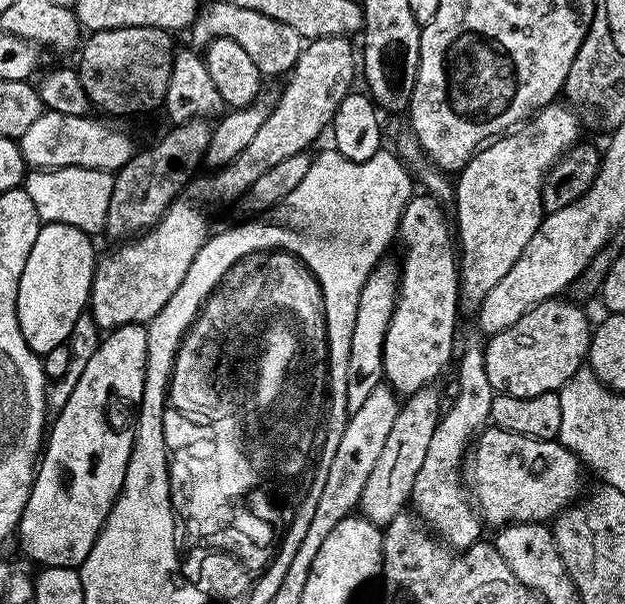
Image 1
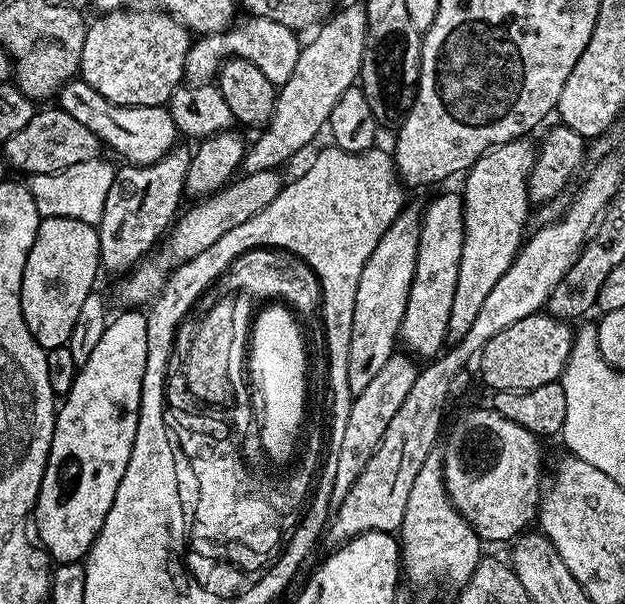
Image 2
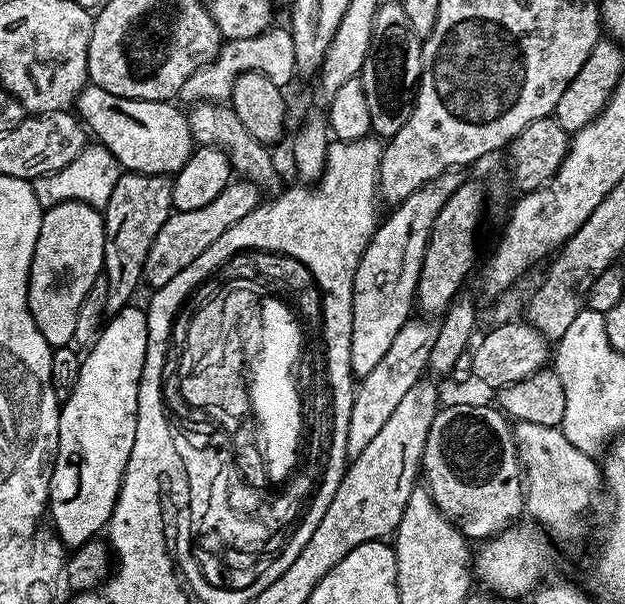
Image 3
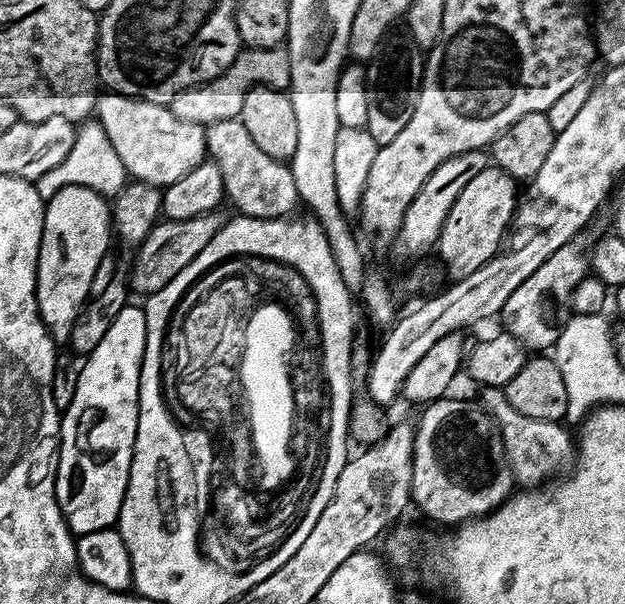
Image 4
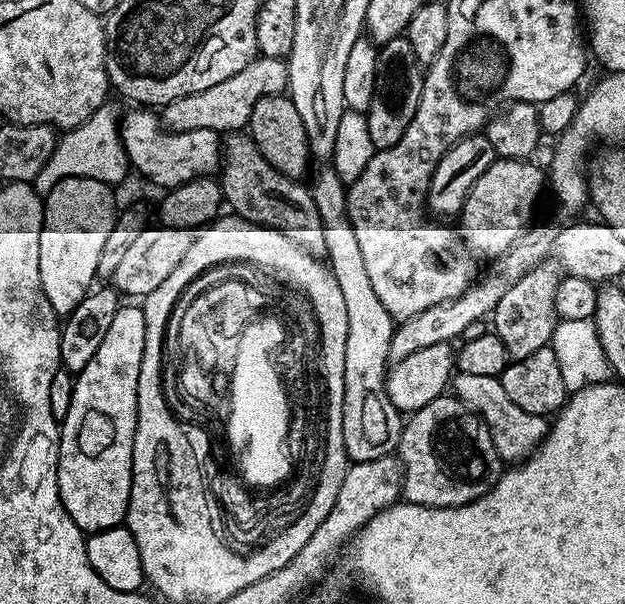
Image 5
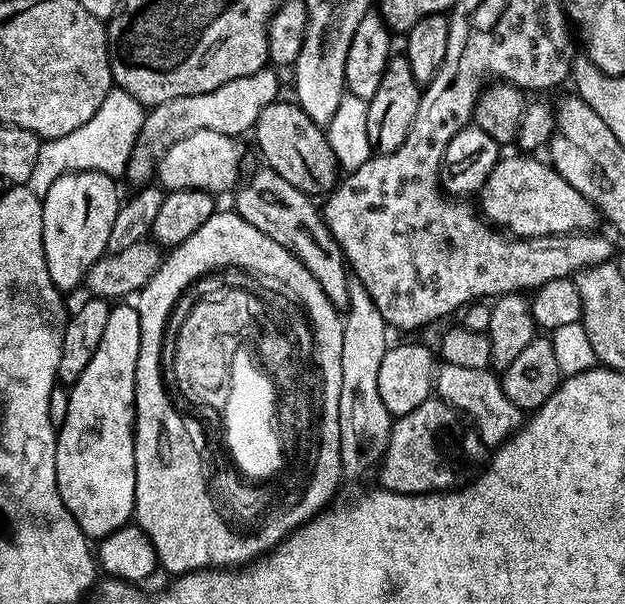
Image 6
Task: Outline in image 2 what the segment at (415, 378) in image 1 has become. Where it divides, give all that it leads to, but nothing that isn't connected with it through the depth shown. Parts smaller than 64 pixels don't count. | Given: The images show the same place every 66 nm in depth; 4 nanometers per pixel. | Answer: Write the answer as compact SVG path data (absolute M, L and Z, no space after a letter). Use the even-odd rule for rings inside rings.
M459 191L444 192L432 204L423 205L418 238L418 258L414 266L414 282L406 302L399 339L413 357L435 358L448 340L450 305L454 303L454 286L458 283L458 262L464 241L464 197Z

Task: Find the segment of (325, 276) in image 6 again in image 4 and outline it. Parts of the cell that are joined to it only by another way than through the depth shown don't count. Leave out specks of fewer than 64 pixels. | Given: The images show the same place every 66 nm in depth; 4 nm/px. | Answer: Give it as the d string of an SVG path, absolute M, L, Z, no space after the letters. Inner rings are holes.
M239 118L219 120L206 128L208 156L222 170L222 182L227 201L236 206L235 211L242 216L253 216L263 220L288 218L300 204L298 186L294 186L294 174L283 160L270 158L265 154Z

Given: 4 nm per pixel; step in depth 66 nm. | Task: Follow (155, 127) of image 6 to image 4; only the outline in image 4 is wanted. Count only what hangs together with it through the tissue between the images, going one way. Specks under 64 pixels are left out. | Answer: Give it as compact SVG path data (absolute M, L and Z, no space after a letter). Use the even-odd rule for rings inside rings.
M283 47L248 48L222 75L202 84L198 88L187 88L182 94L174 94L170 105L178 119L195 124L210 125L219 120L235 120L242 110L242 102L252 88L263 86L277 90L287 89L290 85L290 62Z

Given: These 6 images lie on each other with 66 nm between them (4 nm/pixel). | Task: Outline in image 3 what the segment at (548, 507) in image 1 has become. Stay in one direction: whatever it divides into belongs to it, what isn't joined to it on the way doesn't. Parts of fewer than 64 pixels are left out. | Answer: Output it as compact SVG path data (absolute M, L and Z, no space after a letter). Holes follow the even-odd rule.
M452 404L449 408L441 407L426 436L420 467L423 483L434 498L438 510L442 510L442 514L469 541L483 542L499 536L505 528L513 527L525 511L524 482L520 460L516 456L516 443L512 437L512 424L495 406L487 408L484 404Z

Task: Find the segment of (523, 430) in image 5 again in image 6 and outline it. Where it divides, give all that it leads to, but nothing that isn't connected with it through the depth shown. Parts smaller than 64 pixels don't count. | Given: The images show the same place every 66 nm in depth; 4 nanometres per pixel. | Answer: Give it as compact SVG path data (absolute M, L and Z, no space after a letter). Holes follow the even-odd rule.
M441 363L436 370L434 392L451 408L474 422L474 427L479 432L482 442L487 444L489 449L499 448L501 444L511 440L522 427L522 409L514 406L510 398L506 398L500 385L500 376L488 368L466 370L466 366Z

